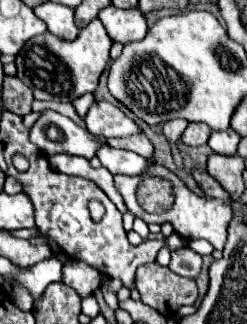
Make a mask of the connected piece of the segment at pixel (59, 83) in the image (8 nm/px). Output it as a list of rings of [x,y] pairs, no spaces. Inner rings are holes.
[[[98,18],[92,20],[86,28],[82,28],[78,38],[72,42],[60,40],[58,36],[44,32],[30,38],[24,44],[24,48],[16,54],[16,68],[18,68],[16,76],[34,92],[36,100],[72,102],[96,90],[98,78],[110,60],[108,56],[110,46],[112,40]]]

